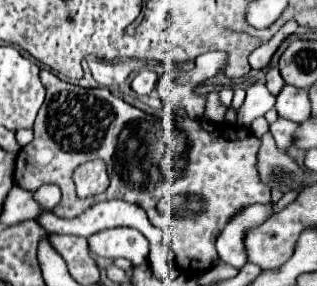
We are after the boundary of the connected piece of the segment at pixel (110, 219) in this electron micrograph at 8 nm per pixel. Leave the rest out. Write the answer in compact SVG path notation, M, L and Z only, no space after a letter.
M122 200L100 202L72 220L64 220L52 212L44 212L42 220L36 220L36 222L42 224L48 232L74 234L74 236L82 236L82 238L88 238L106 228L130 226L130 228L140 230L148 240L162 242L162 232L148 222L146 212L140 206L122 202Z

